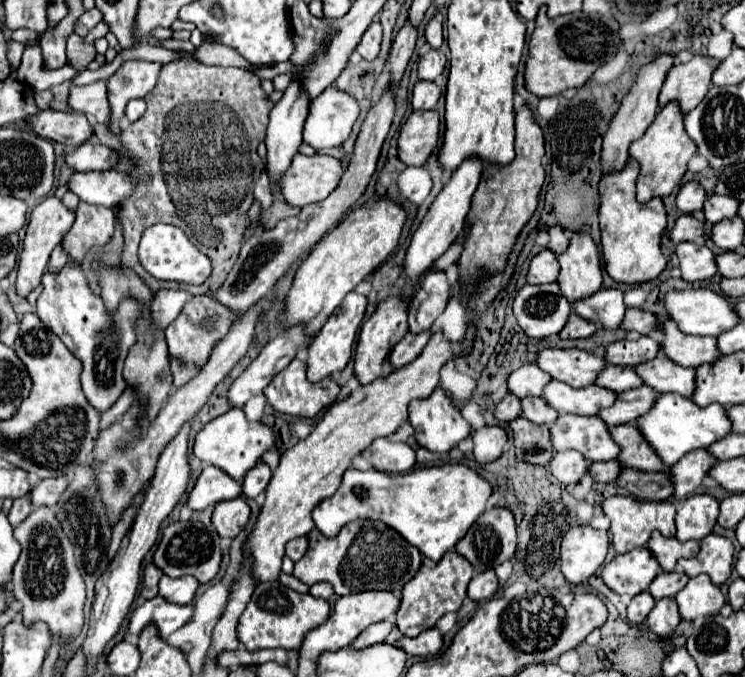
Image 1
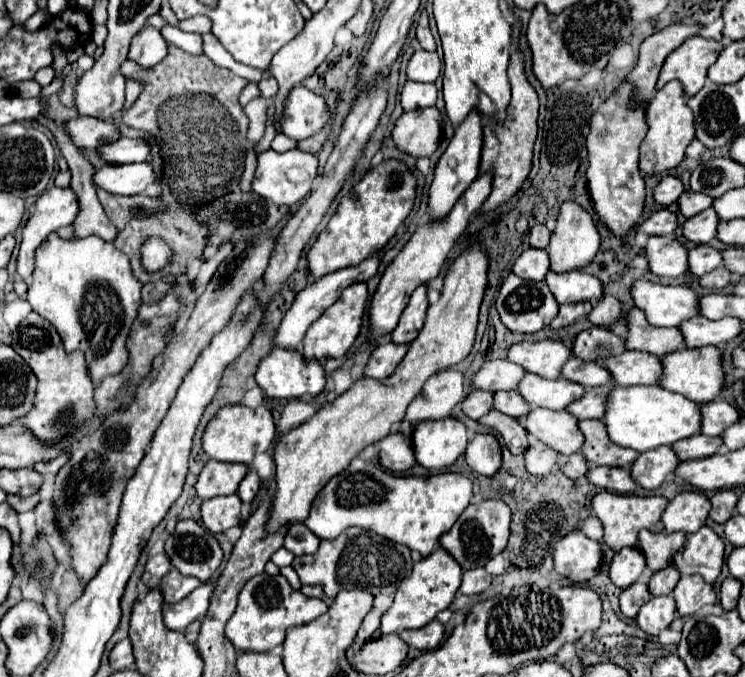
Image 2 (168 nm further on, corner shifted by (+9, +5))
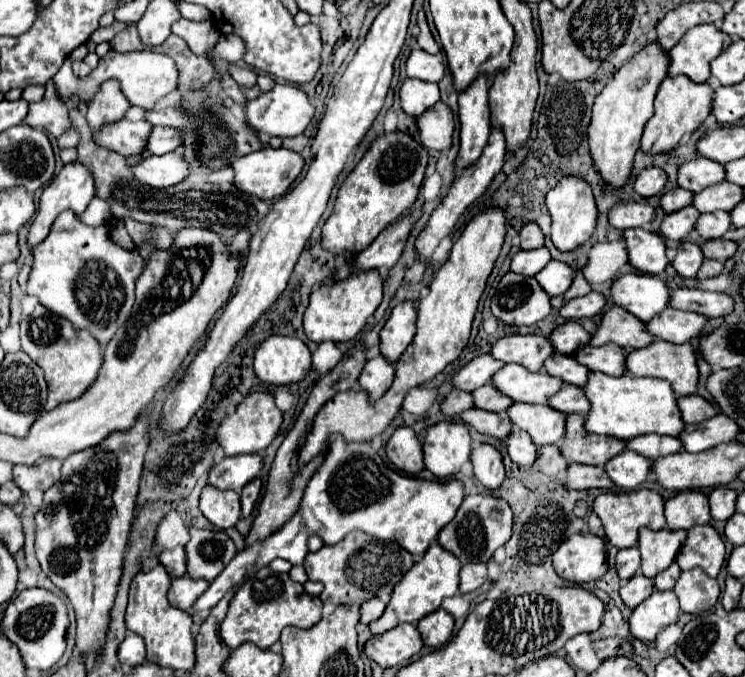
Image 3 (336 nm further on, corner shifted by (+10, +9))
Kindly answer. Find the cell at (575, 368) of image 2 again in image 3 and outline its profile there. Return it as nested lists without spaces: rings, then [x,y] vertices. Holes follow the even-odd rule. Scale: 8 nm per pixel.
[[[558,354],[556,356],[550,356],[546,362],[544,362],[544,368],[548,374],[564,380],[566,384],[574,384],[574,386],[584,386],[588,382],[588,368],[584,368],[574,356],[564,356],[564,354]]]

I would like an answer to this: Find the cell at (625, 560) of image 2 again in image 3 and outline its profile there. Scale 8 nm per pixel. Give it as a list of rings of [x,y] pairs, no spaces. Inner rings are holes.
[[[636,546],[618,550],[616,554],[616,572],[620,580],[630,580],[640,570],[640,550]]]

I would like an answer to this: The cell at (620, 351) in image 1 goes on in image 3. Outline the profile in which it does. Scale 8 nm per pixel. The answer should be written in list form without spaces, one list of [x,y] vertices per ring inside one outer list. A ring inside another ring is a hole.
[[[566,322],[550,334],[550,340],[552,340],[556,352],[572,356],[572,354],[576,354],[578,348],[590,344],[592,332],[586,332],[578,322]]]

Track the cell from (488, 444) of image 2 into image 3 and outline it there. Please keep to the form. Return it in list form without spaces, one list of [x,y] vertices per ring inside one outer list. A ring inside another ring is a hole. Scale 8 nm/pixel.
[[[480,444],[478,448],[472,450],[472,466],[474,466],[474,476],[480,484],[486,488],[494,490],[502,484],[504,480],[504,464],[500,452],[490,446],[490,444]]]

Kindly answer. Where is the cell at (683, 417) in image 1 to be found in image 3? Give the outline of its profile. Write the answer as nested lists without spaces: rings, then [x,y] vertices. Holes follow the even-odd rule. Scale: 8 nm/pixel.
[[[590,372],[590,378],[584,390],[592,404],[590,412],[586,414],[586,428],[592,434],[632,440],[642,434],[680,436],[684,430],[684,420],[678,408],[678,398],[674,390],[670,388],[670,384],[664,380],[638,378],[630,374],[614,378],[604,372]]]

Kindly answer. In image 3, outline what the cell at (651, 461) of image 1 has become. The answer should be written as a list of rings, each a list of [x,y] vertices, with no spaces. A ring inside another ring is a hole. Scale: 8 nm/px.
[[[582,414],[566,416],[566,440],[562,444],[562,456],[568,462],[604,466],[626,448],[624,440],[612,440],[610,436],[596,436],[584,428]]]

